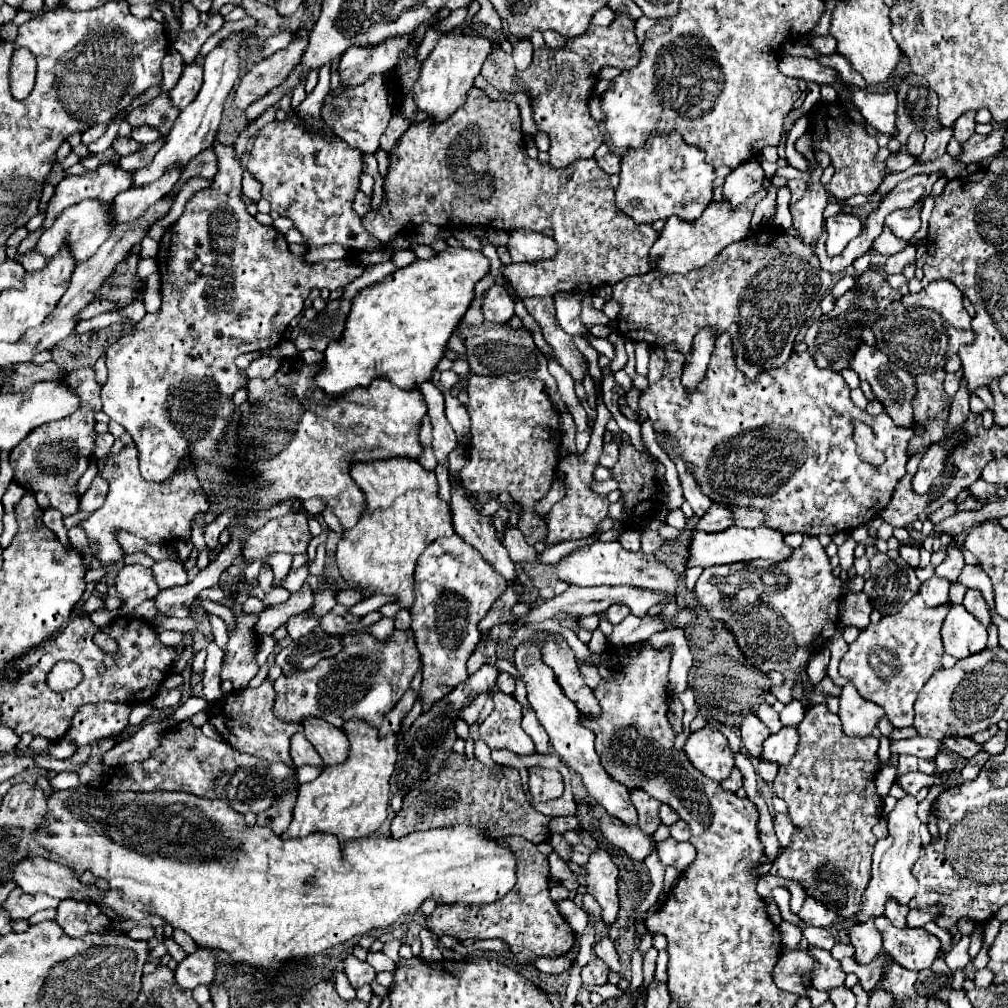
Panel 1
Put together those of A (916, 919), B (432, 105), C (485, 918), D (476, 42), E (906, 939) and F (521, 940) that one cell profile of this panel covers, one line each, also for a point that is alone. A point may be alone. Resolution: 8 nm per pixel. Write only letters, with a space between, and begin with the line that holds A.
A
B D
C F
E

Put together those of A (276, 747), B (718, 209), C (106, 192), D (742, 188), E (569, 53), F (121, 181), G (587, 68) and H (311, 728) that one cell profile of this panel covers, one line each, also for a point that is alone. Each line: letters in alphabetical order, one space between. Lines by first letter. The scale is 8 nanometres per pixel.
A
B
C F
D
E G
H

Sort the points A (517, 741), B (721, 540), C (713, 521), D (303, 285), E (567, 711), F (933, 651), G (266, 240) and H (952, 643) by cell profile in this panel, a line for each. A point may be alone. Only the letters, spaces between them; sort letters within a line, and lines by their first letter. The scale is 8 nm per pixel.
A
B
C
D G
E
F
H

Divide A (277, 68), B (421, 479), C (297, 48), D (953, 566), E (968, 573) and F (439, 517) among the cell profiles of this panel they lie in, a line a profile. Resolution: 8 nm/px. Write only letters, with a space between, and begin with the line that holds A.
A C
B F
D
E

